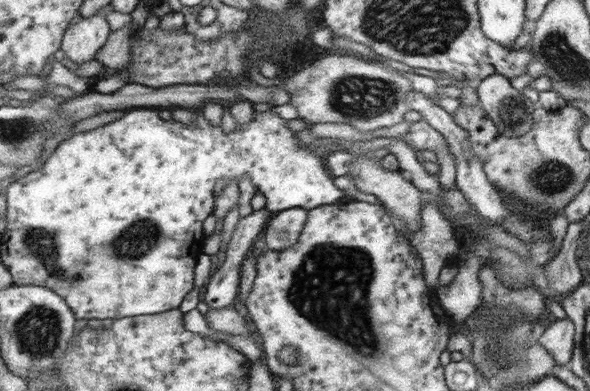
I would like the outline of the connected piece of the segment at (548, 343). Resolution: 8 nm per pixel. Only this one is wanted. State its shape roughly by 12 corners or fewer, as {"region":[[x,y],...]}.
{"region":[[550,318],[537,342],[568,367],[572,321]]}

